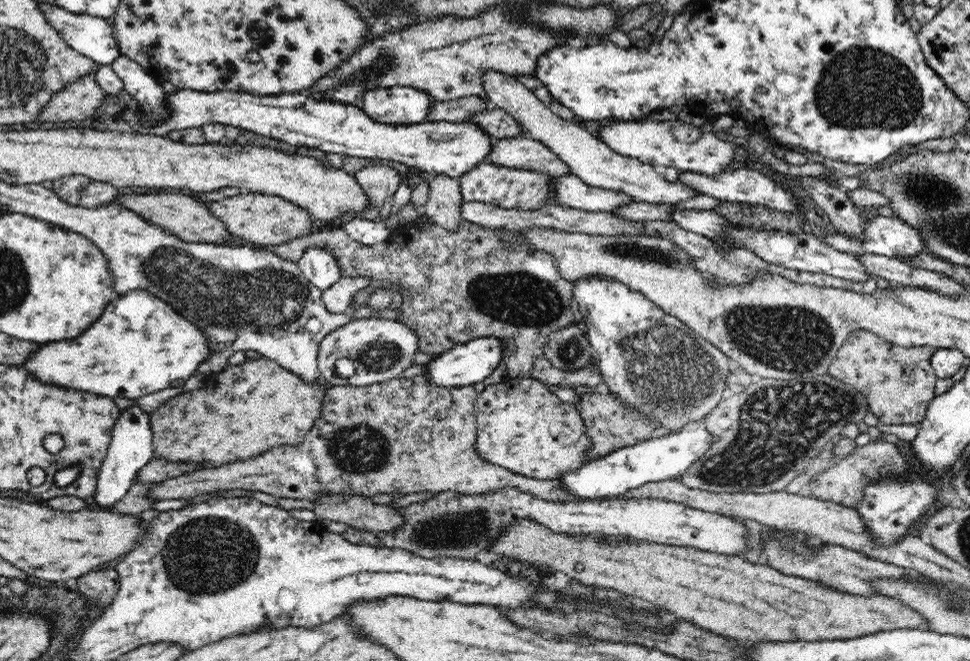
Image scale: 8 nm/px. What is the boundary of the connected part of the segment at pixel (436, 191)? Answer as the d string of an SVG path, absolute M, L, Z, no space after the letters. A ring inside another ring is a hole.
M444 175L428 179L430 193L420 212L448 232L456 232L462 218L463 197L456 178Z

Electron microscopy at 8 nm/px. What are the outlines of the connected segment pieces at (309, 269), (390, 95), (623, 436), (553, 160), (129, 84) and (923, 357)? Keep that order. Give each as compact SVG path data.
M308 247L297 264L304 277L320 290L330 288L341 278L341 269L336 257L328 249Z
M394 85L366 91L359 105L374 122L384 125L416 125L426 121L432 102L434 102L434 97L426 91L410 86Z
M592 387L591 392L578 394L580 404L576 404L578 413L584 421L584 429L588 437L592 439L592 448L588 452L588 461L600 458L612 451L634 446L636 443L654 438L657 426L651 420L648 420L639 414L638 411L626 407L624 402L618 400L605 389Z
M524 136L495 140L486 162L505 168L534 170L553 178L573 174L572 170L544 143Z
M121 52L110 66L122 79L126 92L132 96L132 107L141 114L142 127L156 127L168 118L167 93L159 80L154 79L142 65Z
M852 330L827 372L859 390L866 398L870 412L882 424L921 424L935 397L936 380L928 380L928 360L935 350L932 346L904 348L882 340L873 332Z

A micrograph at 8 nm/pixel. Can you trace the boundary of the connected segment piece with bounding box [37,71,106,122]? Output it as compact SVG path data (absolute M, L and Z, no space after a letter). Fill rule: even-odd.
M92 71L83 77L68 83L62 90L55 92L48 104L42 108L37 121L40 122L68 122L76 120L84 120L93 115L104 100L106 92L98 85L96 81L96 71Z

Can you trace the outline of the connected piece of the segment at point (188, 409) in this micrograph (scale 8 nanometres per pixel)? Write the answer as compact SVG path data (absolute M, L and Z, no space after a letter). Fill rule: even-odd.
M266 357L247 358L242 364L229 365L224 370L211 373L204 387L170 398L149 414L154 458L178 463L202 463L202 468L208 468L246 460L275 446L298 445L320 418L322 402L329 387L330 384L322 377L320 382L304 383L300 376Z

